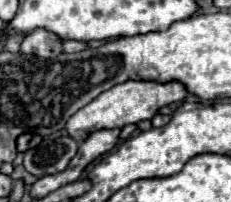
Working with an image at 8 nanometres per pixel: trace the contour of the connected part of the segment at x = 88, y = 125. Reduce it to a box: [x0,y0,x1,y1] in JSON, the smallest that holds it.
[66,80,190,142]

